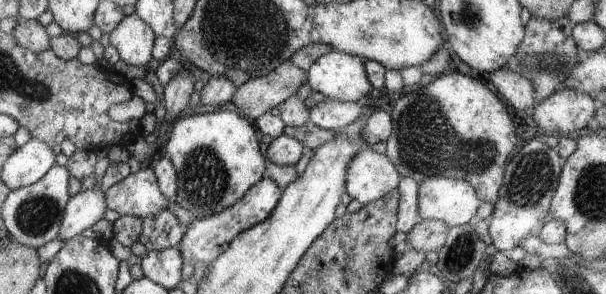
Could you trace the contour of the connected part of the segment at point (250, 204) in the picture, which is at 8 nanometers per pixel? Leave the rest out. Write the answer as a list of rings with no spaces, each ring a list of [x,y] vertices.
[[[264,178],[256,182],[234,206],[230,206],[227,210],[207,218],[195,219],[190,227],[186,228],[183,239],[180,245],[178,245],[180,251],[183,252],[183,258],[186,261],[192,261],[194,264],[197,261],[208,264],[214,262],[244,230],[250,229],[257,223],[270,218],[275,211],[275,207],[279,205],[279,199],[282,195],[283,188],[275,180]]]

